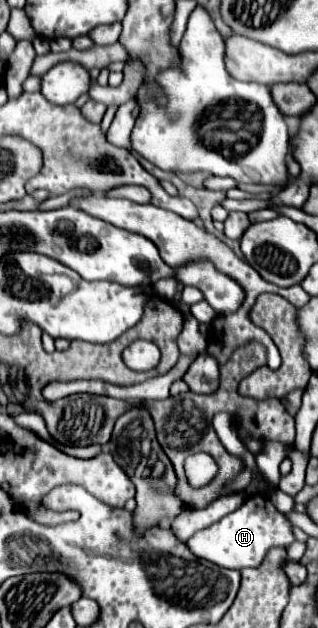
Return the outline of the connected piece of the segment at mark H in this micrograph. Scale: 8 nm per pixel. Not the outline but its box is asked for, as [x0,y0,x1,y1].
[187,493,295,571]

